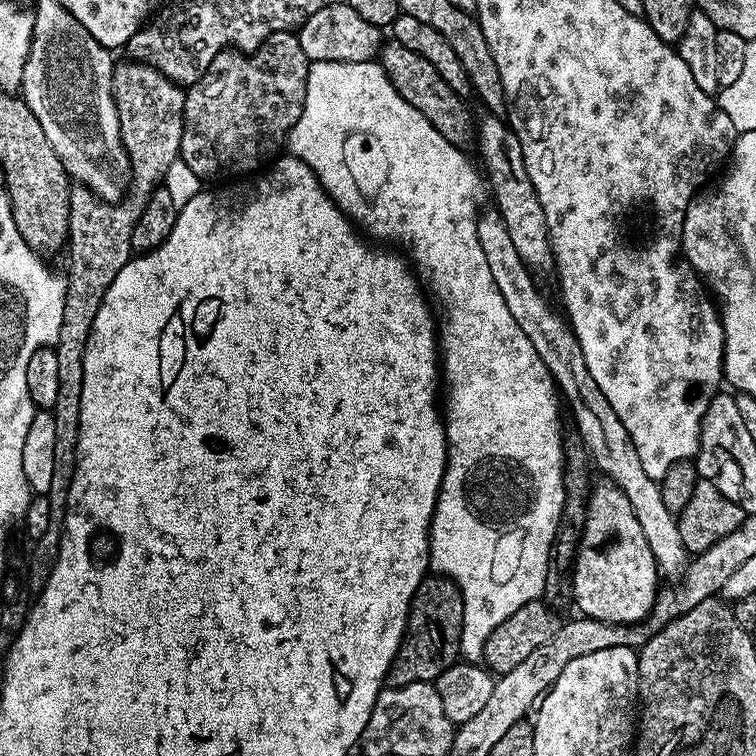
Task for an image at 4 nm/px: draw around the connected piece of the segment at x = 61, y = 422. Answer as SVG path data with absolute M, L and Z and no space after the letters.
M133 60L117 63L112 72L112 91L119 114L120 136L128 150L132 170L128 189L121 202L101 199L84 185L73 185L70 192L70 223L68 225L68 272L64 295L63 322L54 345L58 358L58 391L55 406L50 410L55 418L57 438L54 445L53 481L47 498L50 502L49 525L42 538L33 543L28 562L28 584L34 592L44 588L60 553L61 534L66 518L65 506L69 498L70 482L76 469L81 406L84 398L85 348L98 307L102 304L110 282L119 270L131 263L134 249L134 226L147 206L149 196L166 178L168 169L180 157L184 129L185 91L160 71L148 64Z

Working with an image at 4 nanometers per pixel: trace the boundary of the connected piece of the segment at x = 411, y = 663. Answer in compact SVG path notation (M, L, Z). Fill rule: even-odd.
M439 574L425 576L408 611L404 641L392 660L391 679L405 684L413 684L416 680L434 682L438 679L447 668L457 663L463 621L464 599L455 582Z

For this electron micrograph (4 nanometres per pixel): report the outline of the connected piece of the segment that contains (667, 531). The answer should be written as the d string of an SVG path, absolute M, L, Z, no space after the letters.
M481 211L476 225L480 231L482 254L486 254L490 262L490 274L494 274L494 283L502 293L514 322L522 326L526 338L530 338L530 343L534 345L534 350L538 350L538 358L542 358L542 362L547 366L552 383L558 389L567 411L568 408L572 411L571 423L580 432L591 463L596 468L600 467L608 475L605 477L618 485L626 498L630 498L630 506L634 506L634 518L638 518L642 534L646 534L646 542L650 542L657 569L663 575L665 572L668 576L679 577L689 563L690 554L684 549L682 534L676 525L677 517L670 510L666 510L658 481L650 478L646 470L642 470L638 450L634 450L634 442L630 434L626 434L626 426L622 426L618 414L614 414L614 406L606 402L606 394L598 390L598 382L590 378L590 370L586 370L586 358L582 358L582 346L578 338L572 333L565 317L559 311L556 313L551 302L540 293L540 288L536 285L537 277L528 271L522 258L518 258L518 250L514 250L514 242L499 212Z

